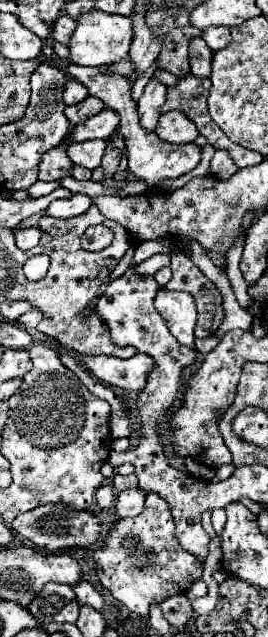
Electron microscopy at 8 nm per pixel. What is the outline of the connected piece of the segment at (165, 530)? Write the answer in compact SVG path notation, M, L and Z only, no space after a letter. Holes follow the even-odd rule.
M147 493L143 513L133 519L117 521L105 537L105 547L93 553L99 583L109 589L119 603L123 603L137 615L147 617L151 601L161 603L171 595L185 593L195 579L202 577L203 565L199 565L193 555L179 547L173 529L175 525L167 501L159 499L157 493ZM127 535L139 539L139 549L131 555L121 547L121 541Z

